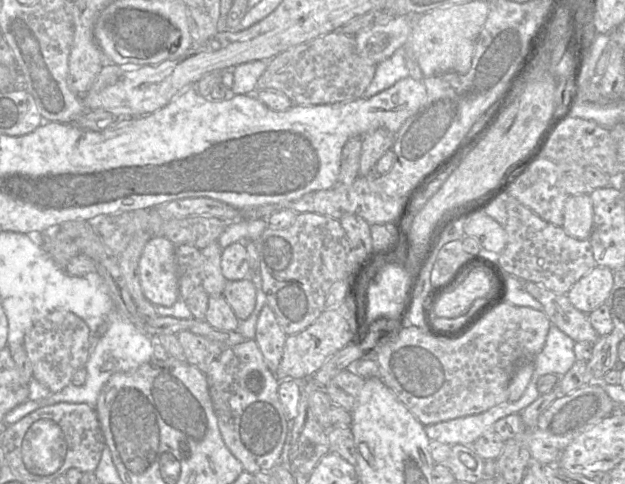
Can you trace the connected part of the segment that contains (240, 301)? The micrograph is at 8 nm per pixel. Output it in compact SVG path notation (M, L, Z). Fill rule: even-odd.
M249 277L227 281L223 296L239 321L246 320L255 308L256 290Z

